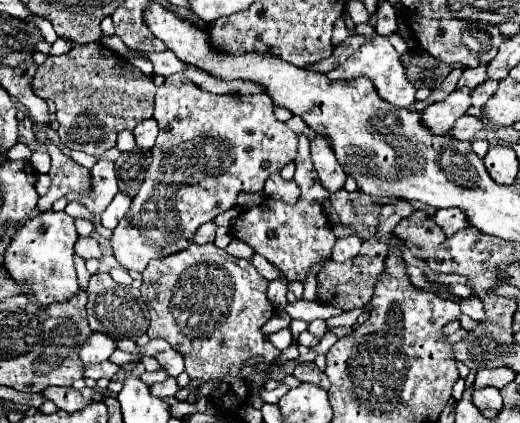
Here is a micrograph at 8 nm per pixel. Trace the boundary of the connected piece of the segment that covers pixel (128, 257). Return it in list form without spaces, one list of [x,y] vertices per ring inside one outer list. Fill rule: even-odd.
[[[172,74],[162,86],[158,86],[154,118],[160,126],[160,134],[152,148],[152,164],[138,194],[134,196],[134,206],[114,228],[114,236],[110,240],[116,260],[126,270],[136,272],[142,272],[150,260],[186,250],[194,242],[194,234],[202,224],[234,208],[240,192],[260,192],[266,178],[280,172],[296,156],[296,136],[284,122],[276,120],[272,98],[268,94],[212,94],[182,74]],[[176,178],[200,178],[200,182],[184,184]]]

